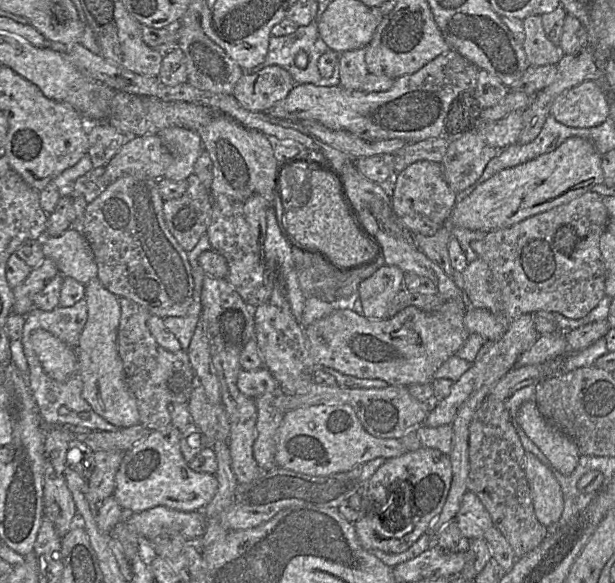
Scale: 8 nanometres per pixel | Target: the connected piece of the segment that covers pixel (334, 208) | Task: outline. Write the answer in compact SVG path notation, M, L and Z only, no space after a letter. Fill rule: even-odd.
M296 162L282 171L278 191L285 210L282 228L295 241L306 247L325 252L340 265L363 265L373 261L376 249L355 227L343 199L340 182L330 169L318 163Z

